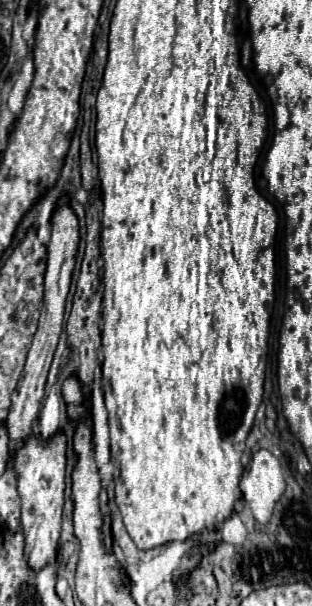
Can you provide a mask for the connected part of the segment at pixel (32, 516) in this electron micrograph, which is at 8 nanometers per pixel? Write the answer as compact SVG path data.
M62 433L54 435L50 441L30 437L30 443L16 451L18 471L18 493L22 499L22 535L24 535L24 557L32 571L46 567L58 549L60 521L64 507L64 479L66 479L66 437Z

